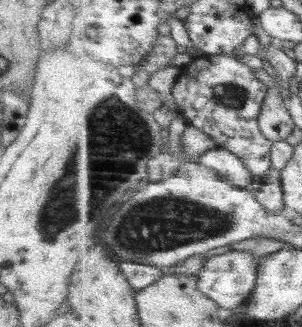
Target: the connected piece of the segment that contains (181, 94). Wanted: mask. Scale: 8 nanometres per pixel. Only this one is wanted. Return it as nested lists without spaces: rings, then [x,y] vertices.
[[[250,36],[244,46],[226,55],[204,54],[183,67],[173,88],[175,103],[181,114],[190,122],[207,132],[218,147],[229,148],[238,155],[255,180],[262,180],[273,168],[273,141],[263,133],[259,120],[270,89],[256,78],[254,68],[240,62],[240,56],[258,55],[262,48],[258,36]]]

